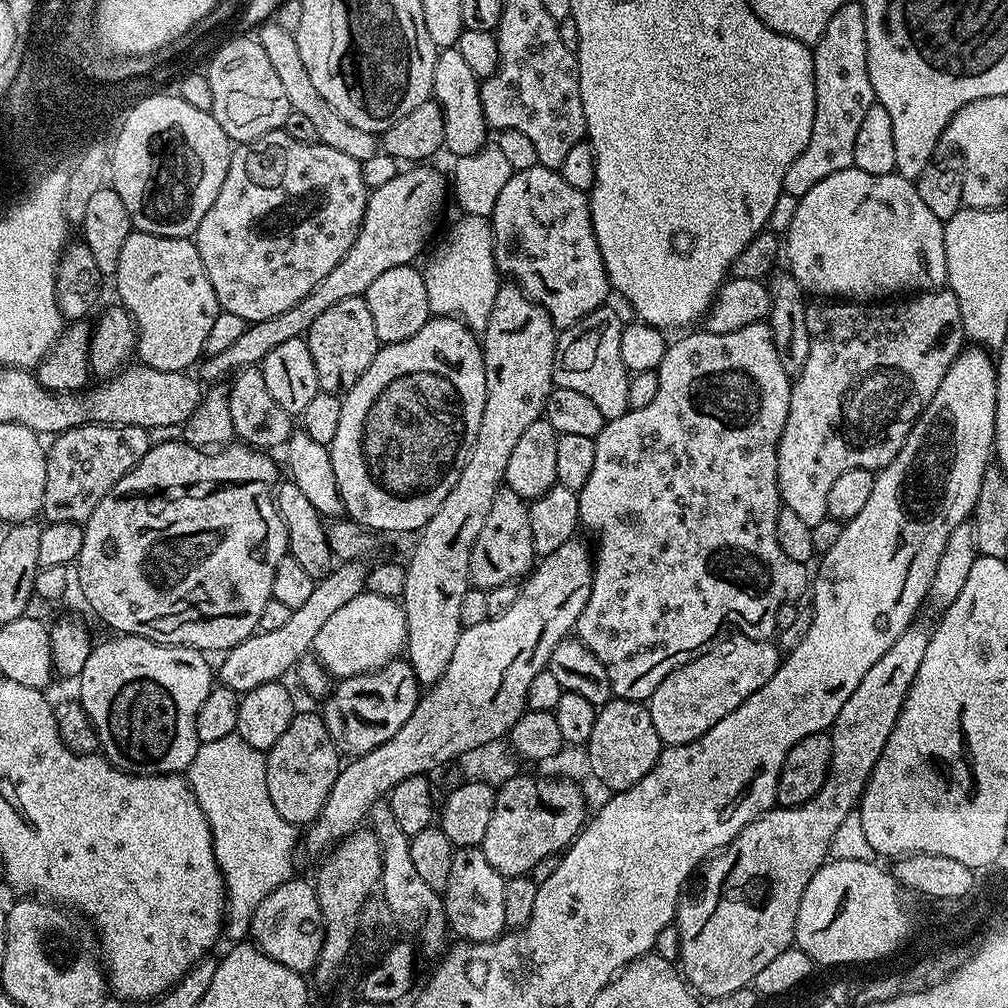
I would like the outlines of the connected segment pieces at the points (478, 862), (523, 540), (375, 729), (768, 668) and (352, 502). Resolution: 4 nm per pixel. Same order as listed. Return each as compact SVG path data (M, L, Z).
M479 846L475 848L457 848L453 851L450 866L448 867L446 886L442 893L447 927L453 937L456 935L456 938L461 941L470 944L481 944L482 942L496 940L499 936L504 935L506 931L505 903L503 901L505 881L505 877L500 876L498 870L494 870L494 866L490 866L490 862L486 862L486 854L482 854Z
M502 486L498 494L494 494L490 514L486 514L486 523L482 525L478 542L474 542L474 550L470 554L468 574L471 583L477 589L485 590L503 584L516 584L531 573L536 559L534 542L530 538L528 504L521 496L514 494L514 490Z
M397 658L391 660L386 666L376 669L375 672L363 672L361 676L346 676L339 681L340 684L329 691L326 699L323 701L324 709L322 709L322 715L326 722L326 730L330 730L330 738L336 744L337 748L340 749L341 753L347 754L349 757L355 758L357 756L365 756L367 752L373 752L378 746L382 746L386 742L390 742L390 738L394 738L394 734L398 734L398 730L402 730L402 726L406 726L406 722L410 722L410 714L414 714L414 706L418 706L420 697L422 695L422 686L416 680L416 675L412 669L411 664L408 663L407 659Z
M728 634L723 638L717 639L715 643L704 649L704 653L695 656L690 662L683 664L678 670L666 674L662 682L658 682L658 690L646 702L646 707L650 718L654 722L654 730L658 730L658 738L661 745L671 746L673 744L689 744L694 742L710 726L716 725L730 710L738 710L754 690L762 690L770 678L780 669L782 652L771 639L755 640L749 636L739 634Z
M432 316L410 338L402 342L385 344L376 352L374 362L366 366L366 374L354 382L350 391L343 393L340 405L342 418L338 418L338 434L334 434L330 451L334 462L334 478L338 482L338 490L342 494L345 513L356 523L364 525L373 533L380 532L412 532L419 533L420 529L430 522L430 518L442 506L446 494L454 490L454 482L458 482L458 474L466 466L470 458L470 450L478 438L478 426L482 426L482 410L486 410L486 370L484 369L484 354L477 333L473 332L463 320L454 316Z

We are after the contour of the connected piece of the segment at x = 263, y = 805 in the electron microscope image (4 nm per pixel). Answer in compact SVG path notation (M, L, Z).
M230 735L226 738L218 738L218 742L206 742L205 744L201 744L200 749L194 754L194 762L189 768L186 770L186 779L188 781L188 785L192 788L193 794L198 798L198 806L202 806L202 810L206 814L206 818L208 819L208 825L210 826L210 830L212 831L212 845L214 846L214 854L216 855L216 861L218 862L218 866L220 867L220 873L224 876L224 886L226 889L226 903L224 906L224 914L226 917L226 936L229 936L229 941L232 942L240 942L245 939L251 933L252 930L252 919L254 918L254 910L258 910L258 906L262 906L262 898L266 898L266 894L270 894L273 892L275 888L278 886L282 886L287 882L287 880L293 879L294 872L292 872L292 855L296 852L296 844L298 848L298 836L296 840L296 832L297 829L290 822L286 822L286 818L282 818L282 814L278 814L278 810L274 810L274 802L270 802L270 790L266 790L266 762L268 761L267 755L265 753L260 752L254 746L250 746L250 742L248 740L243 740L238 735Z

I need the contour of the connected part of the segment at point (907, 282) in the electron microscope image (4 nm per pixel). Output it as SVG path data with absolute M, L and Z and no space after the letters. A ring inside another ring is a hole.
M850 167L846 170L838 170L838 174L830 174L830 178L822 178L822 182L810 186L810 190L806 190L804 196L799 197L797 202L797 210L794 212L794 218L790 221L790 226L786 233L786 260L788 256L787 267L805 293L812 294L817 292L820 298L851 298L856 302L876 302L881 298L888 298L891 292L900 292L896 294L904 294L909 290L932 290L937 286L945 283L946 277L946 246L944 245L944 221L939 220L930 210L930 206L926 206L926 202L922 202L922 198L918 195L915 183L907 180L896 172L890 174L866 174L866 170L858 170L856 167Z

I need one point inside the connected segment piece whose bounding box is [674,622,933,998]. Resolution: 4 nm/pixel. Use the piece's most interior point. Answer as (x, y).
(745, 914)

